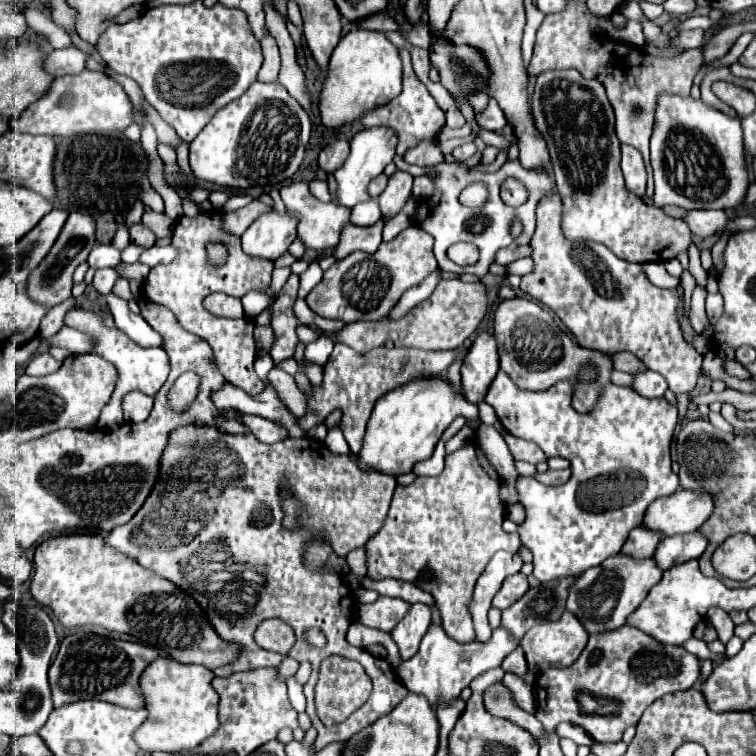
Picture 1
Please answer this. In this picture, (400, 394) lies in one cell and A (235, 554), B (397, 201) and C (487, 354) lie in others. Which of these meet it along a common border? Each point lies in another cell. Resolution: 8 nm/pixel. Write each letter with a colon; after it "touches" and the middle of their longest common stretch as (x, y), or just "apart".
A: touches (374, 471)
B: apart
C: touches (467, 399)

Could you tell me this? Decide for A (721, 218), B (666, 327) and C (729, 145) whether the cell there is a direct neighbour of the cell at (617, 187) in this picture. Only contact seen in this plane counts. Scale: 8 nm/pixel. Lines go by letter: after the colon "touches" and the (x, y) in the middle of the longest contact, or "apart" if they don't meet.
A: touches (688, 226)
B: touches (589, 240)
C: touches (659, 207)

